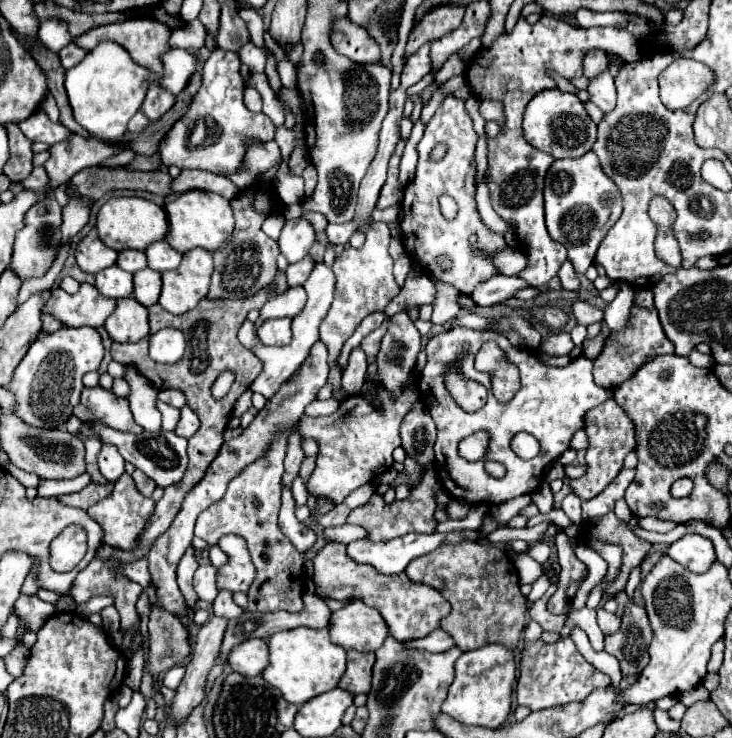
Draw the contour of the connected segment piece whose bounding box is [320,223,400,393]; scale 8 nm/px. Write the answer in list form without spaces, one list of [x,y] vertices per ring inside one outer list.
[[[372,223],[372,227],[366,231],[364,247],[362,249],[346,249],[334,261],[334,267],[332,267],[332,271],[336,275],[334,301],[330,305],[328,315],[320,323],[320,339],[328,347],[328,365],[330,365],[328,383],[332,385],[332,393],[342,389],[342,369],[336,365],[336,359],[338,359],[340,349],[346,343],[346,339],[354,333],[358,323],[368,313],[382,311],[400,293],[400,287],[392,275],[392,257],[388,253],[390,239],[392,237],[390,237],[386,223]]]

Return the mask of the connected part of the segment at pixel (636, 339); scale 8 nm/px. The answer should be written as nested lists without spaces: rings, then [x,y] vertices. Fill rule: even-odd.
[[[632,307],[632,315],[634,315],[634,319],[632,319],[630,327],[624,333],[610,333],[608,341],[606,341],[606,353],[602,353],[602,357],[598,357],[598,361],[594,361],[592,375],[594,375],[594,383],[598,387],[616,389],[620,383],[624,383],[638,371],[638,367],[644,363],[646,357],[674,353],[674,345],[666,339],[662,325],[658,321],[656,309],[646,313],[646,309]]]

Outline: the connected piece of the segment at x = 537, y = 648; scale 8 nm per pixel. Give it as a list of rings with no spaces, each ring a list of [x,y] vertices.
[[[562,637],[552,645],[546,645],[538,639],[524,647],[516,697],[518,697],[518,705],[526,705],[530,711],[538,711],[556,705],[566,705],[572,701],[582,701],[594,689],[608,687],[608,685],[610,685],[610,677],[598,671],[594,665],[590,665],[578,653],[570,637]]]

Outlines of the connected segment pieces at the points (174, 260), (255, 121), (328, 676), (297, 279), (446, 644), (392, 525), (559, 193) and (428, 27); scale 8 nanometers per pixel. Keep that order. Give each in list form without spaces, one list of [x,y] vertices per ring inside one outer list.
[[[156,241],[146,249],[146,257],[148,257],[148,267],[162,273],[168,269],[176,269],[180,265],[182,255],[176,249],[172,249],[166,241]]]
[[[216,47],[202,71],[202,87],[194,95],[188,113],[176,121],[176,125],[166,133],[160,141],[160,159],[162,165],[176,165],[180,169],[206,169],[218,175],[232,175],[242,167],[244,155],[250,147],[250,141],[272,141],[274,139],[274,123],[264,113],[252,113],[242,103],[242,77],[240,77],[240,59],[232,51],[224,51]]]
[[[292,629],[274,633],[268,639],[270,661],[262,671],[262,677],[276,689],[282,691],[284,699],[294,705],[302,705],[308,699],[334,689],[346,671],[346,651],[330,641],[328,629]]]
[[[306,255],[302,261],[298,263],[292,263],[288,269],[286,269],[286,279],[288,279],[288,287],[298,287],[298,285],[304,285],[304,281],[308,279],[308,275],[312,273],[316,261]]]
[[[436,629],[434,633],[430,633],[430,637],[424,637],[422,641],[406,643],[406,647],[420,647],[420,649],[424,649],[424,651],[442,653],[442,651],[448,651],[448,649],[456,647],[456,643],[452,641],[450,633],[446,633],[444,629]]]
[[[427,471],[418,483],[418,487],[410,487],[410,495],[404,501],[394,501],[394,505],[386,505],[380,495],[374,495],[368,505],[356,507],[348,515],[348,523],[364,527],[370,535],[372,541],[388,541],[394,537],[402,537],[406,533],[434,533],[436,529],[436,501],[434,501],[434,491],[440,487],[442,482],[439,480],[436,471]]]
[[[592,151],[578,159],[556,159],[546,175],[544,207],[550,237],[568,249],[576,273],[584,275],[592,265],[600,241],[622,213],[618,187],[602,173],[598,157]]]
[[[444,3],[444,5],[436,5],[432,9],[428,9],[418,19],[416,27],[410,29],[404,59],[408,59],[412,53],[416,53],[426,41],[440,39],[444,33],[456,29],[462,23],[464,11],[466,11],[464,5],[452,5],[452,3]]]

